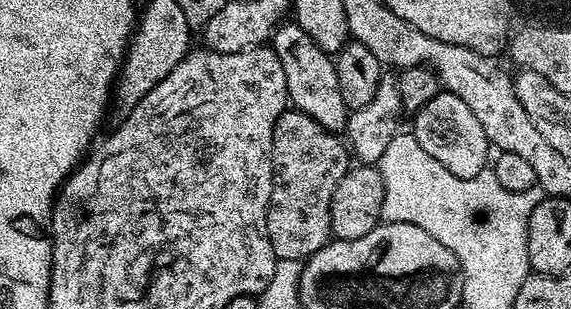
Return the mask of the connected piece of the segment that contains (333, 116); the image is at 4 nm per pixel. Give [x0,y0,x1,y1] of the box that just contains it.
[271,20,351,132]

